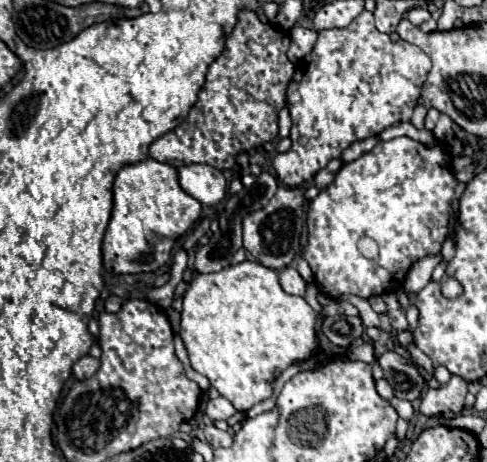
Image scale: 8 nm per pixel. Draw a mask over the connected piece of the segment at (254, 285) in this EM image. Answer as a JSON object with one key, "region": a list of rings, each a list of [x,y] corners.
{"region":[[[243,261],[227,265],[217,273],[199,273],[191,279],[189,289],[183,295],[179,335],[189,353],[191,367],[205,375],[211,381],[211,387],[229,399],[237,411],[249,411],[259,401],[271,397],[271,383],[275,377],[279,377],[295,361],[309,357],[309,353],[317,347],[315,317],[315,311],[303,297],[289,295],[281,289],[275,269],[263,267],[257,261]]]}

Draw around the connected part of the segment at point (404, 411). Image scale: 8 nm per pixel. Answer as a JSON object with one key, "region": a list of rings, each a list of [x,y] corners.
{"region":[[[393,397],[393,399],[391,399],[391,405],[395,407],[395,411],[399,413],[399,417],[401,417],[401,419],[405,419],[405,421],[411,421],[411,417],[413,417],[413,405],[411,405],[411,401]]]}

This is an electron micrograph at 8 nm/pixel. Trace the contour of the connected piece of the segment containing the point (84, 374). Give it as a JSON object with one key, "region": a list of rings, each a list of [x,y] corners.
{"region":[[[85,355],[73,365],[73,375],[75,375],[75,379],[87,379],[87,377],[95,375],[97,369],[99,369],[99,359]]]}

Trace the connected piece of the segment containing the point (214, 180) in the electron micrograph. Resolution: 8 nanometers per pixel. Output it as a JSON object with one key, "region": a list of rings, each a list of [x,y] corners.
{"region":[[[211,165],[179,167],[179,183],[201,205],[217,205],[227,193],[225,175]]]}

